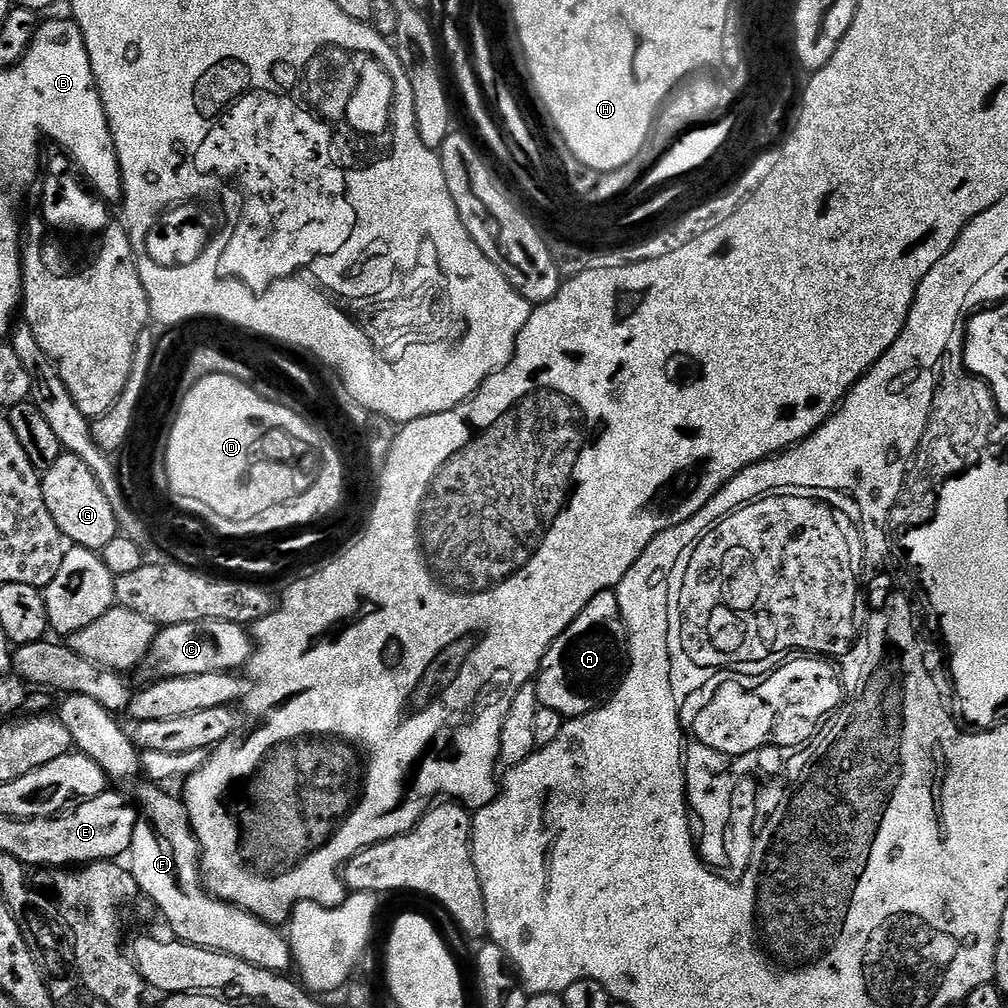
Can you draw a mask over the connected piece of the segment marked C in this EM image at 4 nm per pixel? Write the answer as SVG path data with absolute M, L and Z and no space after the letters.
M203 620L182 626L166 626L157 631L152 649L140 665L138 675L144 682L151 682L165 676L236 672L247 665L253 647L249 629L234 622Z

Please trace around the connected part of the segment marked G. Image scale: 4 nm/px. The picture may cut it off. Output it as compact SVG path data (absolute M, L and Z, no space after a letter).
M62 454L54 466L50 466L42 476L44 481L44 497L46 510L50 510L50 518L62 530L65 541L77 548L88 548L91 552L100 552L118 534L118 525L114 506L110 506L110 498L102 494L102 486L98 486L98 478L90 474L90 466L82 462L82 458Z

